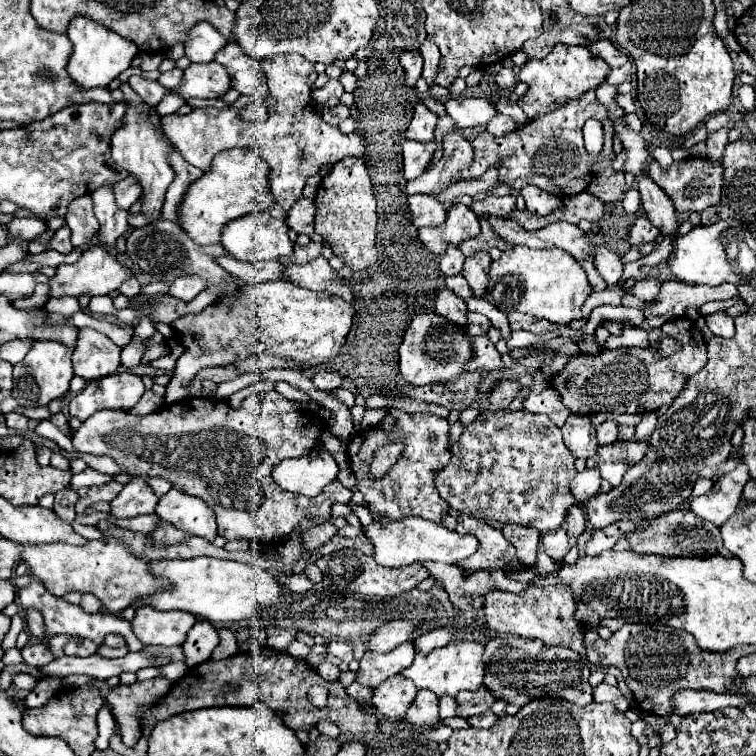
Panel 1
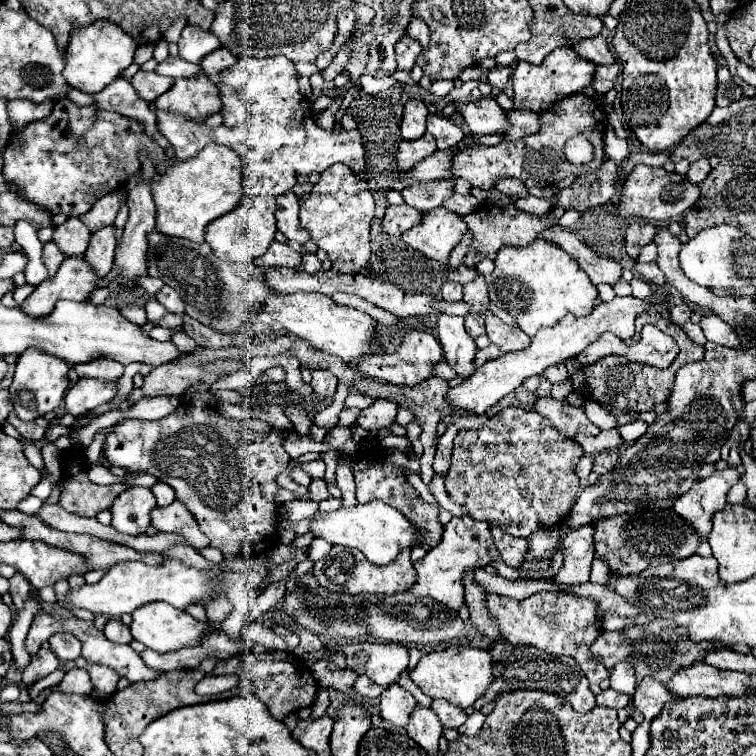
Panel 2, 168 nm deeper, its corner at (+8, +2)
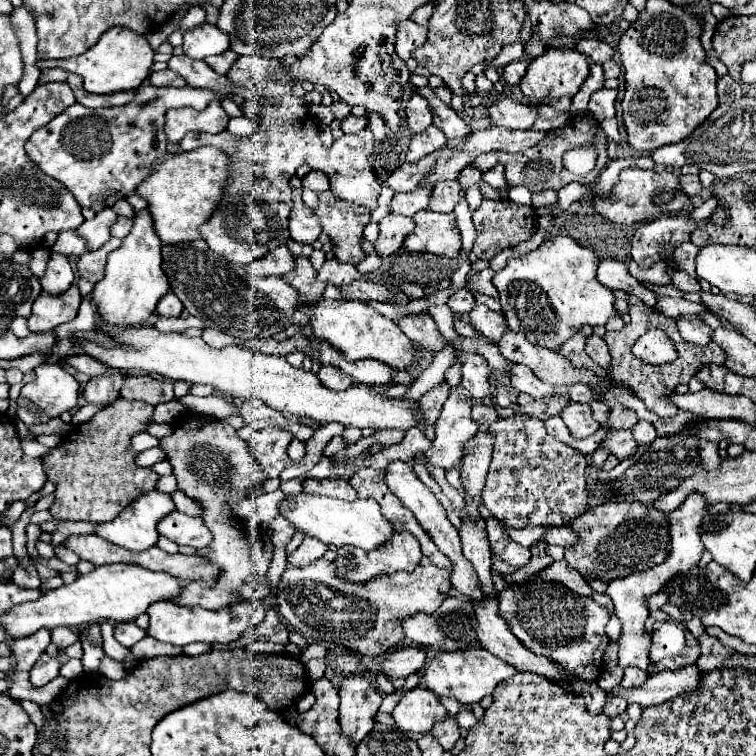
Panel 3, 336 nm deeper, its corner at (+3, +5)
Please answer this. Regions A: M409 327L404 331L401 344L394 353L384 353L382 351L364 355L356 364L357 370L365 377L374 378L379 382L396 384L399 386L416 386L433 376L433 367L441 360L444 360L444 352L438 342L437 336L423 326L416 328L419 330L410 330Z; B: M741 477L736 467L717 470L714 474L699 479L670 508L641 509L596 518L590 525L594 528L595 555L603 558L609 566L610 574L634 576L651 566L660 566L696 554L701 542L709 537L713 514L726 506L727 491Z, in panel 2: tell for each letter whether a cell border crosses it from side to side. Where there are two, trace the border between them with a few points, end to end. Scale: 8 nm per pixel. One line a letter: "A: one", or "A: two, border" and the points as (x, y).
A: one
B: two, border (669, 508), (686, 523), (702, 540)

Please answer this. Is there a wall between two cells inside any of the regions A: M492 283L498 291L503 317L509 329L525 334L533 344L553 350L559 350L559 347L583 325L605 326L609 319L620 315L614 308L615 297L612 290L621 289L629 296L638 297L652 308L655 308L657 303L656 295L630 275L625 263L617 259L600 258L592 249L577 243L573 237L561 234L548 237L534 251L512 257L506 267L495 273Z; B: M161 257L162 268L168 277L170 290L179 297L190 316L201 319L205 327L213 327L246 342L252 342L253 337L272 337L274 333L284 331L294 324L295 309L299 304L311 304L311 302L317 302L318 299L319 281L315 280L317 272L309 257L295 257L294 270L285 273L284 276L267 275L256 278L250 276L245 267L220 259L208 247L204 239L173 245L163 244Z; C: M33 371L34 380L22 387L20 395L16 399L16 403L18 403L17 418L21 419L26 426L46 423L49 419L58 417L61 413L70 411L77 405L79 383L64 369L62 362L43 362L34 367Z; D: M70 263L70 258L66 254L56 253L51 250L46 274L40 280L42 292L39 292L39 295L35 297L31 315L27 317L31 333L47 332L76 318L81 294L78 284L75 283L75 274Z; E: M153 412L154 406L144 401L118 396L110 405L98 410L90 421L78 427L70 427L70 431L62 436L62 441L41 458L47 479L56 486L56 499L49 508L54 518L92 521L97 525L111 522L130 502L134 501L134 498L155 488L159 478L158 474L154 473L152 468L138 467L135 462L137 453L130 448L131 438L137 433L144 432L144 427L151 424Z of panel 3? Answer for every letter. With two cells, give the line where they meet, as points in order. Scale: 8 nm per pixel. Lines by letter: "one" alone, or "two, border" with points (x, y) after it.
A: two, border (600, 258), (595, 270), (595, 278), (611, 290)
B: two, border (282, 276), (297, 292), (298, 300), (301, 303)
C: one
D: two, border (74, 282), (59, 293), (49, 293), (42, 290)
E: one

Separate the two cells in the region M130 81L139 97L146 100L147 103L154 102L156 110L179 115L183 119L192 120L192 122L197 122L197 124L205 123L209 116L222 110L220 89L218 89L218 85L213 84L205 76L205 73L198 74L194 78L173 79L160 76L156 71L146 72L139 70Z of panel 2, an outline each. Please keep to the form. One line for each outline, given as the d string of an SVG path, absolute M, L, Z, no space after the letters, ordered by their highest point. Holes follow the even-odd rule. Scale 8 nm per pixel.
M139 70L130 81L139 97L146 100L147 103L151 103L167 92L167 89L172 88L176 79L160 76L156 71Z
M205 73L194 78L176 79L172 88L155 99L155 109L179 115L197 124L222 110L220 89Z

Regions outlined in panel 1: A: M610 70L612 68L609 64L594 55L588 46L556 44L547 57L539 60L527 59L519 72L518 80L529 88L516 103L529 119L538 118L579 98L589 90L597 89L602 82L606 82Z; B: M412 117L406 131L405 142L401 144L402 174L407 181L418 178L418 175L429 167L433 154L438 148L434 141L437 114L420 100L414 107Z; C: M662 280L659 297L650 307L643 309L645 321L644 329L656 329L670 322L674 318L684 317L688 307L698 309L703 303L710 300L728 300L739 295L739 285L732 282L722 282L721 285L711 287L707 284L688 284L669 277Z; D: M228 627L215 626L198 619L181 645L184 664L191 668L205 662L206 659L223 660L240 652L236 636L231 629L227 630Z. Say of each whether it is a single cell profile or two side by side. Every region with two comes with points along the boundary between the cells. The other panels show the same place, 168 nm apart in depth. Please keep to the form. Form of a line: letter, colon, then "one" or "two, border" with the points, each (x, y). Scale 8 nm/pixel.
A: one
B: two, border (406, 139), (420, 141), (433, 141)
C: one
D: two, border (217, 626), (215, 630), (218, 641), (210, 653), (210, 658)

